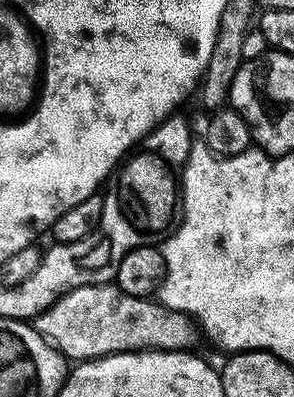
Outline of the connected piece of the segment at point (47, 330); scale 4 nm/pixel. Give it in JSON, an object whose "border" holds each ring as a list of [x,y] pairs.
{"border":[[[115,283],[91,284],[66,293],[54,306],[50,306],[34,321],[36,333],[52,348],[57,348],[69,361],[101,360],[104,356],[117,356],[120,352],[183,352],[193,347],[198,328],[180,312],[146,296],[126,294]]]}

